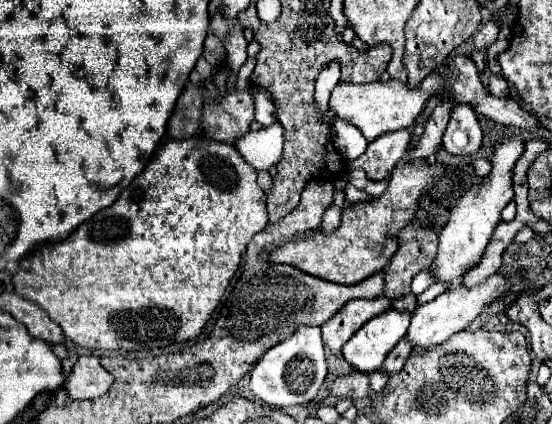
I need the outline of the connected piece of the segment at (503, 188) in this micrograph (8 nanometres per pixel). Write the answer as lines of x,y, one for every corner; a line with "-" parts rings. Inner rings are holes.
519,136
503,138
501,144
493,148
491,158
491,172
483,178
481,184
473,184
453,206
449,222
439,234
439,252
433,264
437,266
435,278
437,282
449,284
449,288
461,286
463,274
471,268
471,264
477,264
483,256
483,248
491,240
491,232
501,222
503,208
513,200
513,166
519,160
519,156
525,152
525,142

